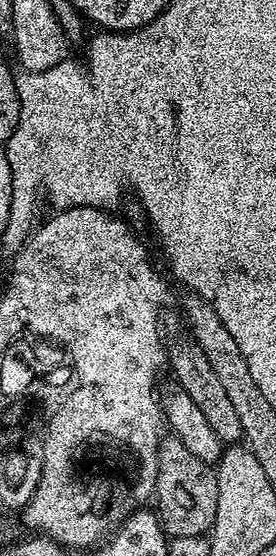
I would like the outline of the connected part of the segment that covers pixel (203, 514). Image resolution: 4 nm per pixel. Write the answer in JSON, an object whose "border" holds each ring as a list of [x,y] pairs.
{"border":[[[167,436],[159,443],[154,501],[159,501],[157,513],[168,539],[183,536],[204,536],[217,516],[217,476],[208,463],[201,461],[181,440]]]}

